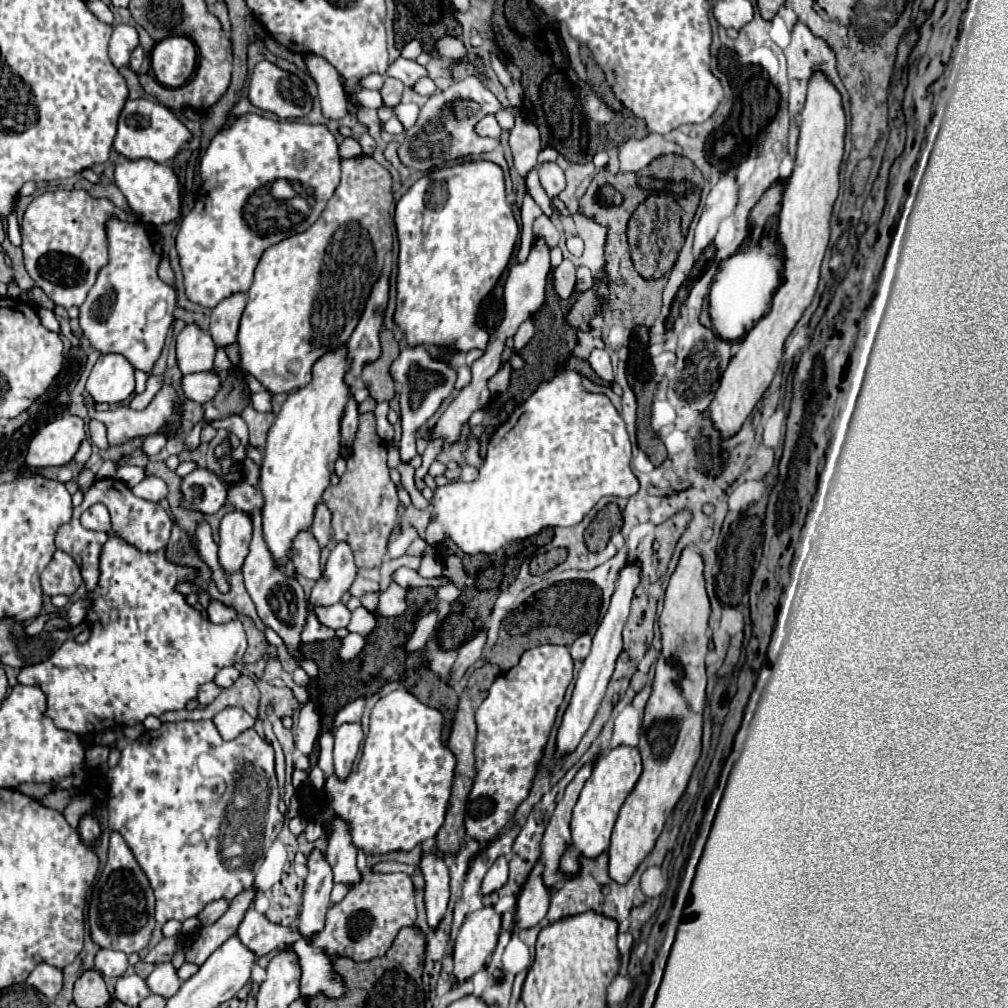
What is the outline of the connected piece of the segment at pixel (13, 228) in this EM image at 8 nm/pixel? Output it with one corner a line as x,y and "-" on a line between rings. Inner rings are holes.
19,198
15,200
13,210
10,213
10,215
7,217
7,222
8,222
7,236
12,244
20,247
22,244
22,238
20,233
20,225
17,221
17,213
16,213
18,204
19,204

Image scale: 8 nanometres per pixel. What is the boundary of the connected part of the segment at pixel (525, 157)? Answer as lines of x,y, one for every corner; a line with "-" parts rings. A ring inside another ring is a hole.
516,118
516,126
510,132
510,148
516,170
526,176
526,172
536,166
536,156
542,150
538,128
522,118

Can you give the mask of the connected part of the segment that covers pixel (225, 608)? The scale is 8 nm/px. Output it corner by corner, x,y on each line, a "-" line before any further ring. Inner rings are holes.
210,598
210,604
206,608
208,612
208,620
214,622
214,624
224,624
224,622
230,622
230,618
236,618
236,608
220,602
220,600
214,600

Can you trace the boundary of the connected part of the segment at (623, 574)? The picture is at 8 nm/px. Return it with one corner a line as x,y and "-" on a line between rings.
632,560
620,568
620,574
616,580
616,590
610,598
608,612
602,618
602,622
594,634
594,640
592,640
592,650
584,658
584,664
580,668
570,704
562,716
562,724
560,724
558,734
556,734
556,752
552,756
552,762
556,762
558,758
562,758
566,754
572,754
576,750
576,746
580,744
582,736
586,734
586,730
590,728
590,722
592,722
592,718
594,718
594,714
596,714
596,710
598,710
598,706
606,694
606,686
608,686
610,676
614,672
614,664
622,652
622,628
624,628
626,618
628,618
630,602
632,602
632,596
634,596
634,590
638,584
640,584
640,564
636,560

